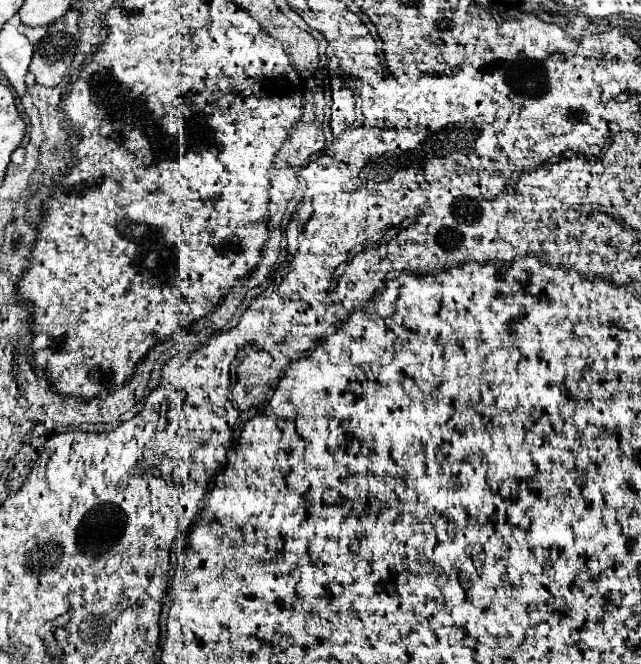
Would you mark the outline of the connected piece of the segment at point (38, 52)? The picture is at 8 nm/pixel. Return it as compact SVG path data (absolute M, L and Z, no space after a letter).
M73 9L57 19L49 27L47 35L35 45L33 61L29 65L35 81L45 87L57 87L71 69L73 57L77 53L77 43L77 11Z

